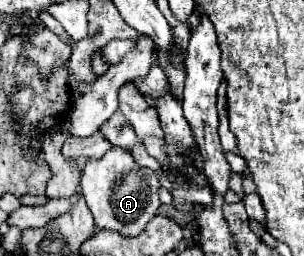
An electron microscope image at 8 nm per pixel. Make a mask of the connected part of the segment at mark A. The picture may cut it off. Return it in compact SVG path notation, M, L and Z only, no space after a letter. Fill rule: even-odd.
M112 148L100 160L86 160L82 172L82 192L94 216L96 228L118 232L124 238L138 236L158 214L158 188L160 184L156 180L156 174L148 168L138 166L132 154L122 148Z

